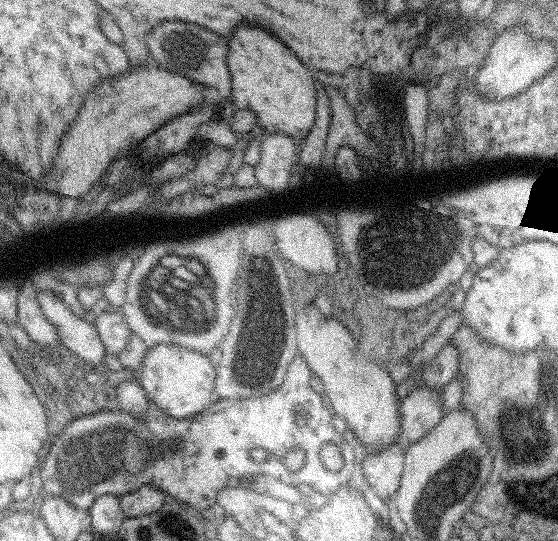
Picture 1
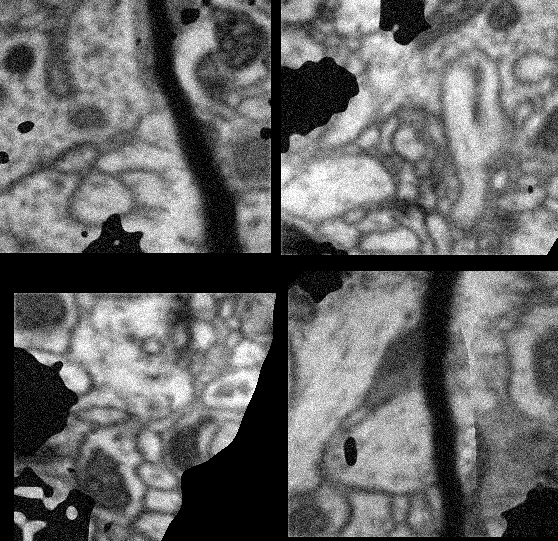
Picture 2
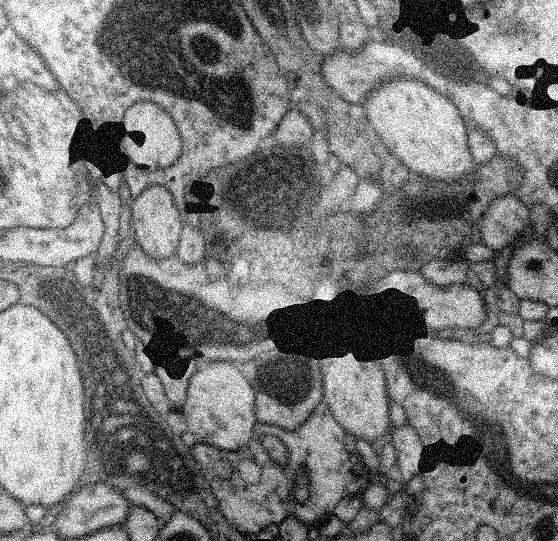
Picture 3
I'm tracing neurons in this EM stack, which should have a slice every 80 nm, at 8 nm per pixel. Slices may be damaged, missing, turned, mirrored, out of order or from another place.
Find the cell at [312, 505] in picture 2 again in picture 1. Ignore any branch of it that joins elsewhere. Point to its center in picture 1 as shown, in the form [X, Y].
[200, 54]

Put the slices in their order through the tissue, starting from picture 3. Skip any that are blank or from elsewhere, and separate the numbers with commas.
3, 2, 1

